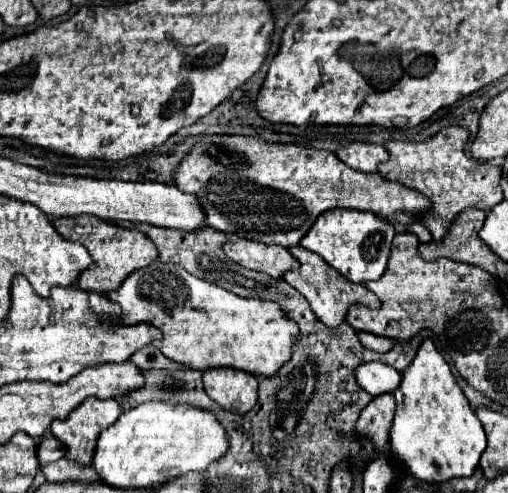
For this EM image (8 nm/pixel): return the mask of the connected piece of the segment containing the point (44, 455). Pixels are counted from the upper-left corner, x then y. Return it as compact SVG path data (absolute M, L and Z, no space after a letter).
M44 438L44 440L38 442L38 460L40 460L40 464L60 460L60 458L64 458L64 454L66 454L66 446L56 438Z

